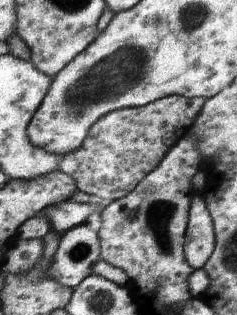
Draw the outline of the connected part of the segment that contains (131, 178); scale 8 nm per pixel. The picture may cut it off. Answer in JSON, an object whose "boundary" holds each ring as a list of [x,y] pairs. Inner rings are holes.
{"boundary":[[[171,95],[142,107],[124,108],[110,112],[92,124],[79,149],[59,158],[58,170],[70,176],[76,182],[78,190],[88,195],[95,195],[109,202],[127,196],[141,179],[157,168],[165,153],[178,140],[181,140],[182,136],[190,132],[205,101],[206,99],[199,97],[187,98],[183,95]]]}

